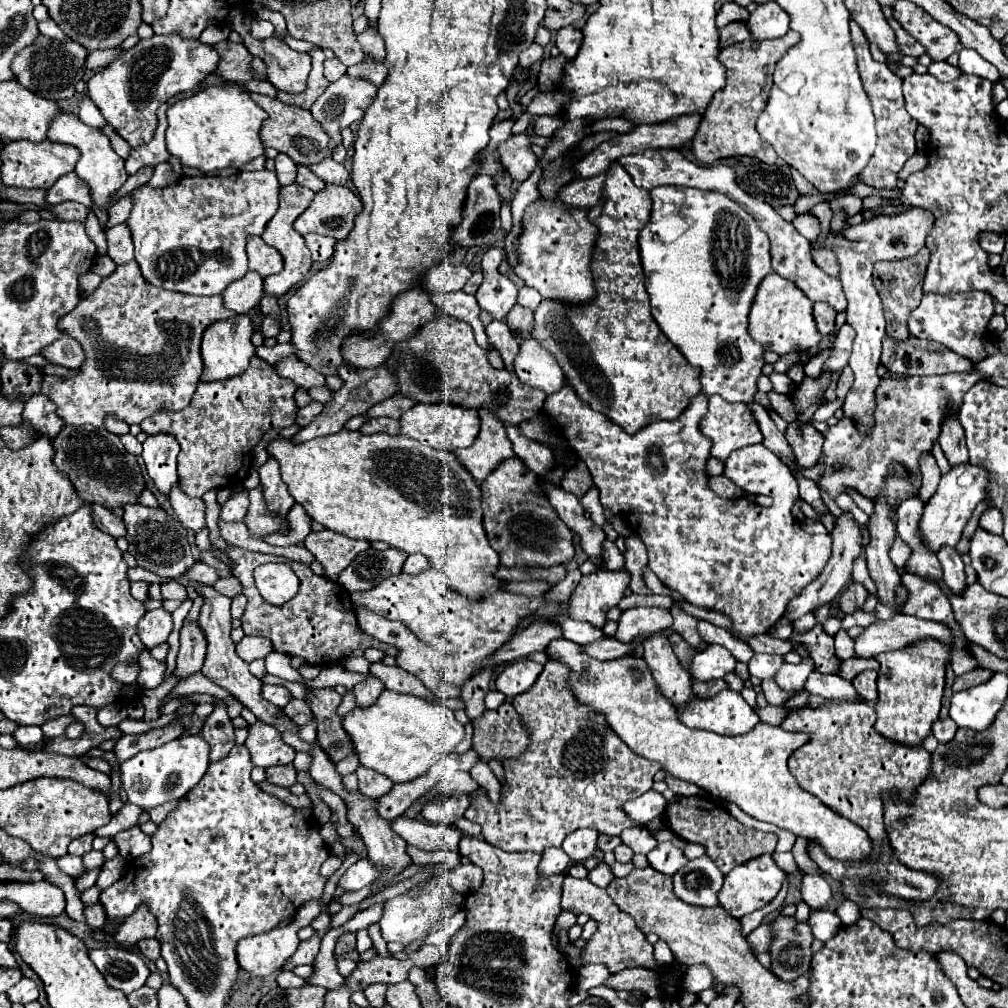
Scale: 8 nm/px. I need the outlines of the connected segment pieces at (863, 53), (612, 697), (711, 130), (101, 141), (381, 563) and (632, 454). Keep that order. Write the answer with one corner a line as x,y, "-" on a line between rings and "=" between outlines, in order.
850,22
850,32
852,32
852,44
856,52
856,62
860,70
860,78
864,84
864,90
872,102
872,110
876,116
876,130
878,130
878,146
876,152
872,154
868,166
862,170
858,176
862,184
868,184
872,188
896,188
898,184
898,172
906,164
906,160
916,152
916,142
914,142
914,132
918,122
908,114
904,94
902,94
902,78
896,76
888,64
874,62
868,50
868,42
856,26
856,22
=
566,638
552,640
544,652
550,660
570,668
568,686
572,686
570,690
576,700
604,714
608,726
636,754
660,762
668,774
704,788
718,802
734,802
756,820
776,824
806,840
816,840
834,860
860,862
870,856
872,840
868,832
802,790
788,772
786,760
796,748
808,742
804,732
784,732
780,726
764,722
758,722
744,736
718,736
706,730
692,730
676,718
674,706
660,692
644,658
624,656
602,662
582,654
582,646
=
788,30
782,38
776,40
762,40
762,42
738,42
732,46
722,48
720,60
726,66
726,86
714,94
710,100
702,124
692,140
692,150
696,158
704,164
712,164
718,158
728,156
752,156
758,158
764,164
776,162
776,150
762,142
756,134
756,118
762,114
768,102
768,94
772,88
772,72
776,62
784,56
784,52
800,40
800,34
794,30
=
64,112
58,114
56,120
52,120
50,132
48,132
48,140
52,140
52,142
68,142
68,144
72,144
72,146
76,146
80,150
80,160
76,164
76,174
90,188
92,204
98,206
98,208
102,208
104,212
108,212
110,206
114,204
114,194
120,190
120,186
128,178
128,174
124,170
124,160
112,150
110,140
100,130
86,126
76,116
64,114
=
368,548
354,562
338,576
338,584
344,586
348,592
364,592
378,586
384,578
402,572
408,554
388,548
384,552
=
570,386
552,394
544,402
544,412
554,420
566,436
572,450
586,462
594,484
600,490
602,506
608,506
614,514
624,514
632,530
648,548
648,568
672,590
684,596
694,606
730,616
730,634
748,642
756,634
764,634
784,614
786,602
790,602
800,590
818,576
818,570
830,558
830,538
806,534
800,522
792,516
794,502
800,498
798,482
792,470
764,444
744,446
734,450
724,464
724,476
744,488
748,494
764,494
774,502
770,508
758,504
722,500
706,486
704,464
710,458
708,438
700,434
700,420
708,414
708,396
698,394
690,400
688,408
676,420
656,420
644,426
636,434
624,432
618,424
610,422
604,414
590,408

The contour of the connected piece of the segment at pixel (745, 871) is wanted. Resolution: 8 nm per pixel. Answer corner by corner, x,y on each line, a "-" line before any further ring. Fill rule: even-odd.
762,854
750,862
736,866
736,870
732,870
732,874
724,876
724,886
718,894
718,900
724,906
724,910
728,910
734,918
742,918
750,912
766,906
768,902
772,902
782,888
784,878
786,878
786,872
774,862
772,854

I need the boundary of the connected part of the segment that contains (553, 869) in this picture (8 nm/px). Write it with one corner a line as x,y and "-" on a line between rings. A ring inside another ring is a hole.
548,848
542,852
542,860
538,864
538,874
542,878
554,876
554,874
564,872
568,868
568,864
570,864
570,858
560,848

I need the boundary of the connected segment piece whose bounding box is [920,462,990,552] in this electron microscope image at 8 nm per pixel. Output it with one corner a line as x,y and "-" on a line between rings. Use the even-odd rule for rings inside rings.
970,462
952,466
950,472
942,474
936,494
926,502
924,520
920,520
920,528
924,530
924,542
932,546
932,552
938,552
940,546
946,546
946,544
956,546
960,542
962,530
970,520
974,508
988,494
988,482
990,482
990,472
984,470
984,466
974,466

